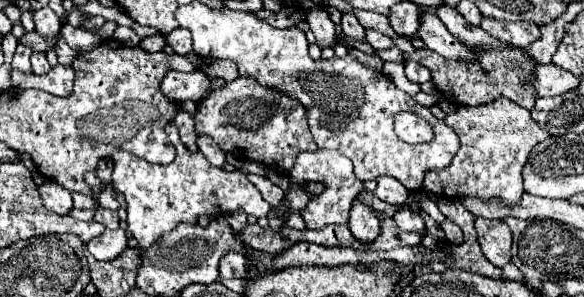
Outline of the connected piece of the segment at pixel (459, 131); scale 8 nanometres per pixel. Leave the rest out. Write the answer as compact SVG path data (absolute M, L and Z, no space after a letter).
M498 99L484 107L460 107L444 121L460 137L460 149L446 169L426 173L424 191L438 197L474 195L480 199L502 199L506 205L516 205L524 193L522 167L528 153L536 143L548 137L548 133L534 123L530 111L508 99Z

